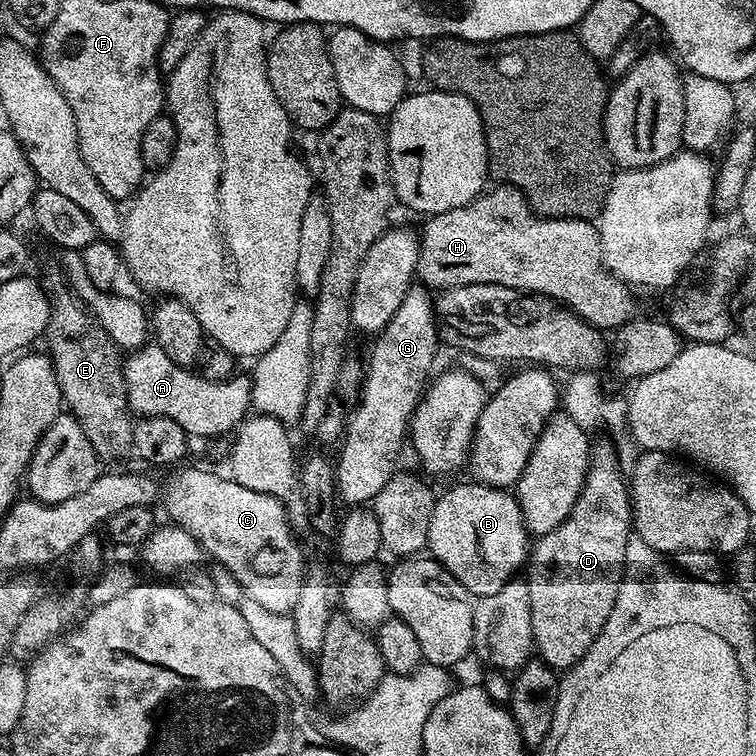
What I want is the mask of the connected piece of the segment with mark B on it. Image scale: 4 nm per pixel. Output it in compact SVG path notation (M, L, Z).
M471 482L456 484L449 492L435 497L432 513L428 522L428 547L431 559L441 564L449 574L468 592L469 597L479 598L498 594L502 586L525 567L530 552L530 533L524 526L524 515L520 513L520 504L511 491L491 488L488 484Z

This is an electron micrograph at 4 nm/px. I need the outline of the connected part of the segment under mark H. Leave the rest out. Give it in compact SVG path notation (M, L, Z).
M501 183L496 187L500 188L494 189L493 192L491 190L485 191L464 208L455 208L449 212L440 212L437 216L429 216L423 221L425 223L424 229L419 229L418 232L420 253L418 254L418 262L416 263L416 276L423 287L429 290L435 290L435 288L455 290L467 284L497 284L498 286L506 286L517 294L547 296L549 300L555 300L557 304L567 305L576 315L581 316L588 323L593 324L601 330L615 330L633 319L635 312L632 311L636 308L635 302L632 301L633 293L627 284L622 283L617 276L612 275L604 267L600 250L600 234L597 225L592 220L553 220L551 218L541 218L529 208L528 199L513 184Z

